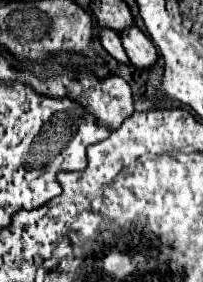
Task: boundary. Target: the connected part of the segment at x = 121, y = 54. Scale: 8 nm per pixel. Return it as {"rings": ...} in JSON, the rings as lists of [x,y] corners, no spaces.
{"rings":[[[102,28],[102,30],[100,30],[100,42],[102,42],[104,50],[106,50],[112,58],[116,58],[118,62],[128,62],[128,56],[126,56],[122,44],[120,44],[120,36],[118,36],[114,30]]]}

